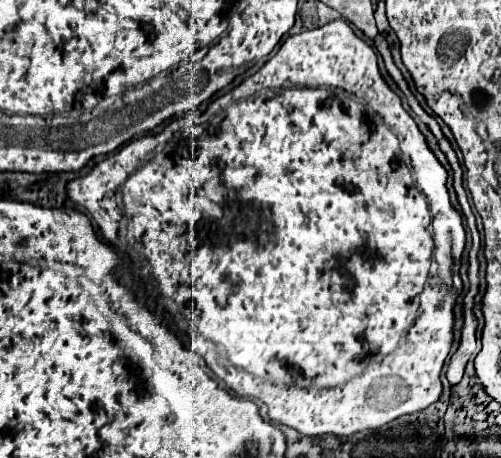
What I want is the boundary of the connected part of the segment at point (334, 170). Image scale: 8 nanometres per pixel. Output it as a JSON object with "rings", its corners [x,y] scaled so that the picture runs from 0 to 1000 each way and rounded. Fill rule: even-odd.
{"rings":[[[667,41],[635,63],[619,63],[619,68],[575,81],[563,94],[563,103],[555,107],[555,116],[543,129],[535,129],[519,146],[515,159],[487,172],[475,190],[467,190],[447,212],[431,216],[423,225],[423,234],[435,238],[435,247],[427,247],[427,255],[411,255],[411,264],[403,264],[403,255],[395,255],[383,273],[375,273],[371,251],[367,251],[359,260],[347,260],[315,295],[297,295],[289,297],[291,301],[281,299],[259,308],[251,321],[236,328],[236,347],[228,347],[226,334],[208,352],[200,352],[192,360],[196,369],[188,365],[176,378],[180,391],[156,386],[156,391],[136,395],[132,400],[136,434],[144,434],[152,448],[168,452],[172,469],[180,469],[192,483],[192,491],[200,496],[208,522],[216,531],[224,531],[228,539],[242,539],[240,548],[255,557],[265,600],[277,594],[279,583],[285,587],[285,579],[299,581],[295,614],[311,614],[323,644],[351,657],[363,670],[371,697],[383,710],[391,710],[391,718],[377,718],[381,723],[381,729],[375,729],[381,740],[377,762],[387,758],[395,766],[395,775],[407,779],[407,788],[419,797],[419,806],[439,828],[447,828],[451,841],[463,854],[471,854],[475,867],[503,867],[503,871],[527,876],[535,884],[535,906],[547,924],[575,928],[615,954],[651,950],[651,945],[707,950],[715,941],[754,937],[802,906],[834,902],[834,897],[858,889],[882,862],[882,797],[886,797],[890,779],[898,775],[898,762],[906,749],[906,666],[926,631],[922,609],[918,609],[918,566],[922,566],[922,548],[930,539],[930,500],[926,500],[922,465],[914,456],[906,456],[898,443],[898,426],[890,413],[894,373],[882,365],[874,343],[854,321],[854,308],[842,295],[842,286],[834,282],[830,264],[802,234],[802,216],[774,190],[766,168],[758,164],[750,111],[731,90],[723,90],[687,41]],[[651,186],[679,190],[679,194],[659,194]],[[515,194],[563,194],[563,203],[555,203],[555,212],[531,212],[531,221],[523,221],[523,229],[515,229],[511,238],[495,238],[499,229],[507,229],[507,203],[515,203]],[[747,242],[754,242],[770,269]],[[802,330],[814,334],[822,347],[822,369],[826,369],[830,395],[822,386],[818,347]],[[289,334],[297,334],[295,341],[301,334],[307,338],[303,338],[303,347],[295,347],[273,369],[273,354],[267,352],[287,349]],[[236,408],[240,408],[244,452],[236,448],[236,434],[232,434]],[[858,590],[870,603],[854,603]],[[655,753],[671,758],[679,766],[663,779],[667,784],[663,793],[651,784],[643,793],[643,771],[651,771]]]}

